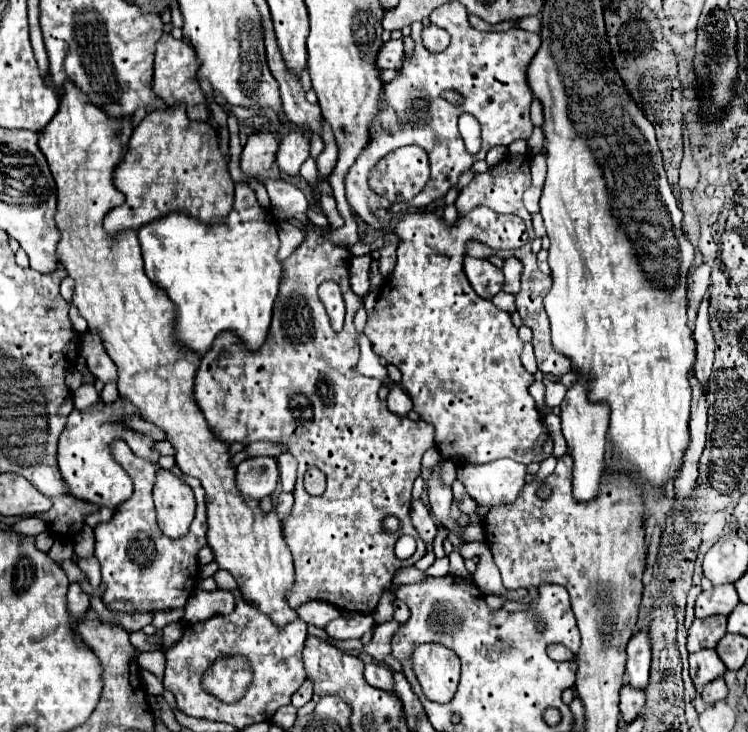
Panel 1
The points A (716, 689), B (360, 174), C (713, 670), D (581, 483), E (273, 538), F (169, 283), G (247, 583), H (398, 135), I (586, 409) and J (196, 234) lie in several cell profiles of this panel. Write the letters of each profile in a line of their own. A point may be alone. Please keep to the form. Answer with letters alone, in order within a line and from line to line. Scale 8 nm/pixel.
A
B H
C
D I
E G
F J

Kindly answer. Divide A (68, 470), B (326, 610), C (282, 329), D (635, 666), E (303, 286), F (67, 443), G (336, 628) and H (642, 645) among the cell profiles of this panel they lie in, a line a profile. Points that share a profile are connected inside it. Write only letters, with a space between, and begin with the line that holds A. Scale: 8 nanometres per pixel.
A F
B
C E
D H
G

